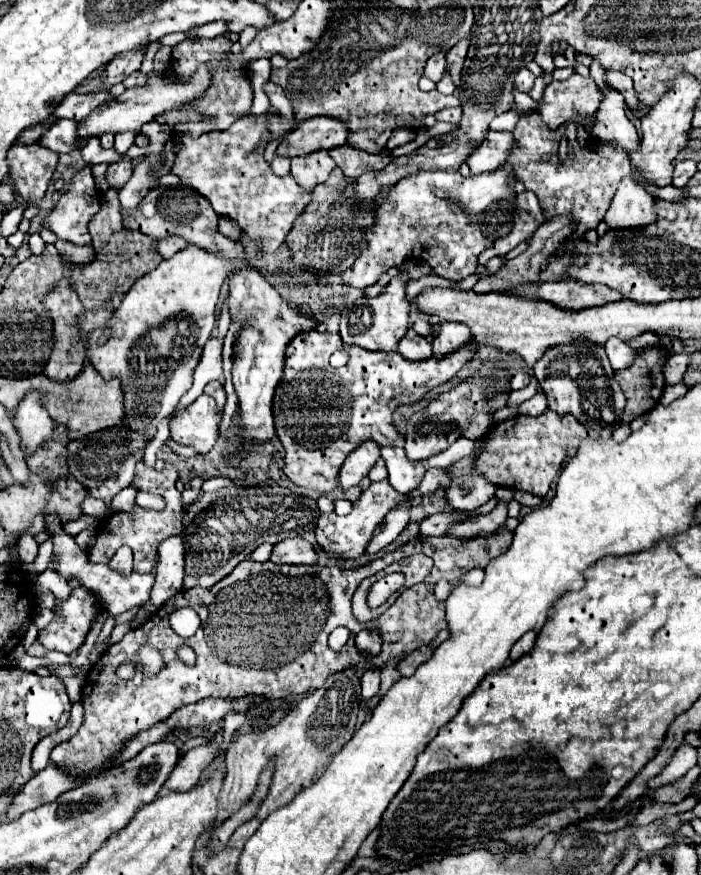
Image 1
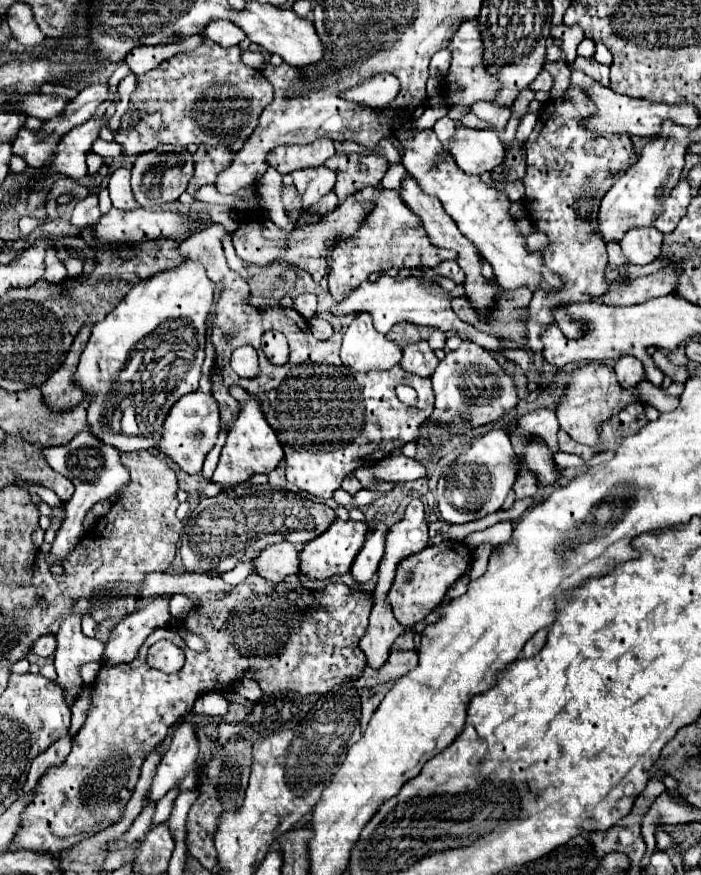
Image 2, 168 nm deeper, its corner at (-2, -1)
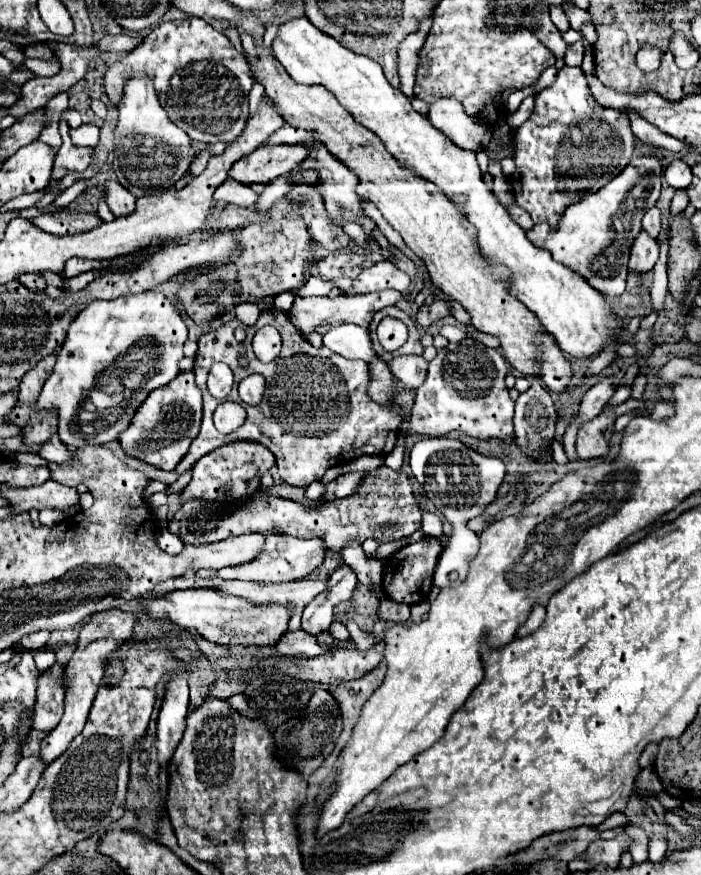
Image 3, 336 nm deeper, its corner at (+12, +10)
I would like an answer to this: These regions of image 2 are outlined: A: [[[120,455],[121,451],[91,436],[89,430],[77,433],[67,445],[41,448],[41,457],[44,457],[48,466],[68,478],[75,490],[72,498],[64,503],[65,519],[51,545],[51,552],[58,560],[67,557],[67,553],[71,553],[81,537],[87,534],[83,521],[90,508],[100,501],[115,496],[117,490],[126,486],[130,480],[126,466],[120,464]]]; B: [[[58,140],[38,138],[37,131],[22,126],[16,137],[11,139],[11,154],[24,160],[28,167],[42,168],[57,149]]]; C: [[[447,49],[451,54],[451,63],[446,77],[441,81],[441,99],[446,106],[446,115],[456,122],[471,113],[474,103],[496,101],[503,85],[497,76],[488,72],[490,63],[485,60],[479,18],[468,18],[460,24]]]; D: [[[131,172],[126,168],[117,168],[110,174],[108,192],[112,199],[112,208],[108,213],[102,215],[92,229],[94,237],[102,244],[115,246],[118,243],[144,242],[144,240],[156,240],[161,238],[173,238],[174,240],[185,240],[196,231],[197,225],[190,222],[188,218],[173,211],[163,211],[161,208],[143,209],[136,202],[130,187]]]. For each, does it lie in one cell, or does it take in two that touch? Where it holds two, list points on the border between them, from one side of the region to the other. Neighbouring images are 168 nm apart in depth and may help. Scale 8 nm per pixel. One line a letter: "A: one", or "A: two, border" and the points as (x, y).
A: one
B: one
C: one
D: two, border (113, 207), (123, 211), (132, 211), (140, 207)

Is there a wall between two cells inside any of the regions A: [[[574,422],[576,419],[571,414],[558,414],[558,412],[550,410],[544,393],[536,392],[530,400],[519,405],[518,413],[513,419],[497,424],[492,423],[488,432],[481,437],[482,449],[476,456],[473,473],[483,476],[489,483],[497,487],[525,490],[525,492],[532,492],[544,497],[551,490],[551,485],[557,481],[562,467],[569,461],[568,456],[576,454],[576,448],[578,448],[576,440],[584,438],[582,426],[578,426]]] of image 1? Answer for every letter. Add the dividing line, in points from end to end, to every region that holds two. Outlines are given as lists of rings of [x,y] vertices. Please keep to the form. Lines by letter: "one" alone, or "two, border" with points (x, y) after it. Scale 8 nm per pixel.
A: two, border (547, 408), (538, 415), (523, 413), (517, 415)

